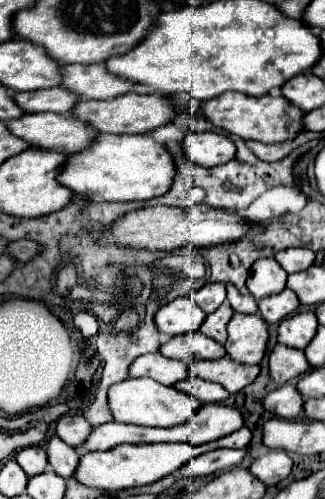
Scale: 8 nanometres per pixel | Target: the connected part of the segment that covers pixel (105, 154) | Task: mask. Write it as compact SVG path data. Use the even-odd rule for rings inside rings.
M99 133L93 143L63 163L57 181L91 201L145 201L169 191L175 177L173 157L151 135Z

